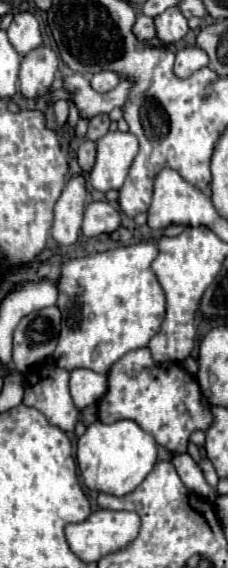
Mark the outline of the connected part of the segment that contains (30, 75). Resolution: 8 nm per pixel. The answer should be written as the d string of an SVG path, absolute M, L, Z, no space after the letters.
M37 47L23 57L19 69L19 89L27 99L47 95L57 73L59 57L49 47Z

